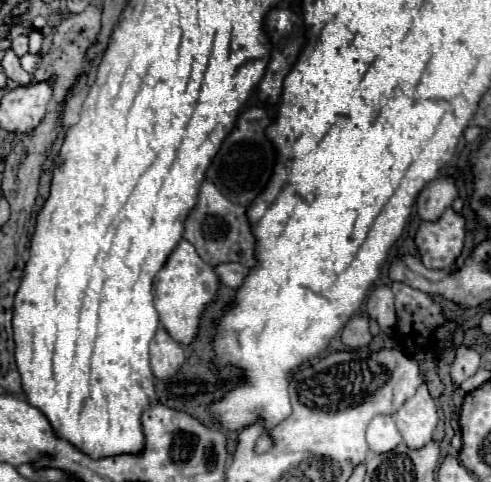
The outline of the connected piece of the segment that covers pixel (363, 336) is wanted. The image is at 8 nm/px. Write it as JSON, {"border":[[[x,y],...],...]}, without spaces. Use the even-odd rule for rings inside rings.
{"border":[[[354,316],[354,334],[352,334],[352,326],[346,324],[342,330],[342,342],[348,348],[360,348],[360,346],[368,346],[368,342],[372,340],[372,334],[368,330],[368,318],[366,316]]]}

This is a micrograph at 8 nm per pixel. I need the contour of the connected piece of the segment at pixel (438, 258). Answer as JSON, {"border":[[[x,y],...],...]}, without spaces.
{"border":[[[452,208],[444,210],[442,218],[435,222],[420,222],[414,244],[418,248],[420,260],[426,268],[450,269],[460,256],[466,234],[466,220]]]}

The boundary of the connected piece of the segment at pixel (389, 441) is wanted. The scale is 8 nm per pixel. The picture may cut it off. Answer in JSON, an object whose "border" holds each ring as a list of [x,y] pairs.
{"border":[[[380,414],[376,418],[372,418],[372,422],[368,424],[368,432],[366,432],[366,440],[372,452],[382,454],[388,452],[392,448],[396,448],[402,442],[402,436],[394,424],[394,418],[390,414]]]}

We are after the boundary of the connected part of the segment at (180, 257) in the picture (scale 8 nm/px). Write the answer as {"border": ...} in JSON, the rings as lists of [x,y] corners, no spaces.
{"border":[[[182,240],[176,250],[170,254],[164,268],[154,278],[156,288],[156,310],[160,314],[160,324],[176,342],[188,346],[196,340],[200,330],[200,318],[206,312],[208,304],[216,300],[218,288],[220,288],[220,276],[212,266],[208,266],[194,250],[194,246],[186,240]]]}

